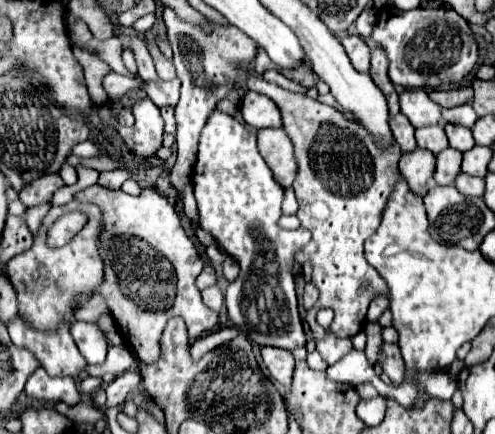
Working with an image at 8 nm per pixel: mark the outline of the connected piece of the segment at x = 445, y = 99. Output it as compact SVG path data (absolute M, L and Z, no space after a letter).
M457 86L451 90L431 90L429 96L441 106L441 108L455 108L461 104L471 102L473 88L471 86Z

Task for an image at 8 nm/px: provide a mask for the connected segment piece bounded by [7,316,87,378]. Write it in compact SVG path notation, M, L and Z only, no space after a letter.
M19 316L13 318L9 324L9 336L19 348L27 348L39 360L41 368L47 370L51 376L83 376L87 360L77 350L69 326L61 324L59 330L49 336L45 332L37 332L29 328Z

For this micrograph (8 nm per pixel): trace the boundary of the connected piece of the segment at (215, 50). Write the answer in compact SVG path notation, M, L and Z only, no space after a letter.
M163 6L163 22L167 26L167 38L173 48L173 62L177 68L177 76L181 80L181 98L179 104L175 106L177 162L169 170L171 186L181 194L191 180L191 170L197 158L199 134L207 124L207 118L213 114L217 102L223 100L233 90L239 78L239 70L245 70L255 60L259 46L231 24L223 26L207 20L209 32L203 30L203 26L191 26L191 22L183 22L169 6Z

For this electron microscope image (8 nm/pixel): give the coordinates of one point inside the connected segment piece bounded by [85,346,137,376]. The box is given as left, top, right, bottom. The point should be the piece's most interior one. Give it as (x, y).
(119, 358)

